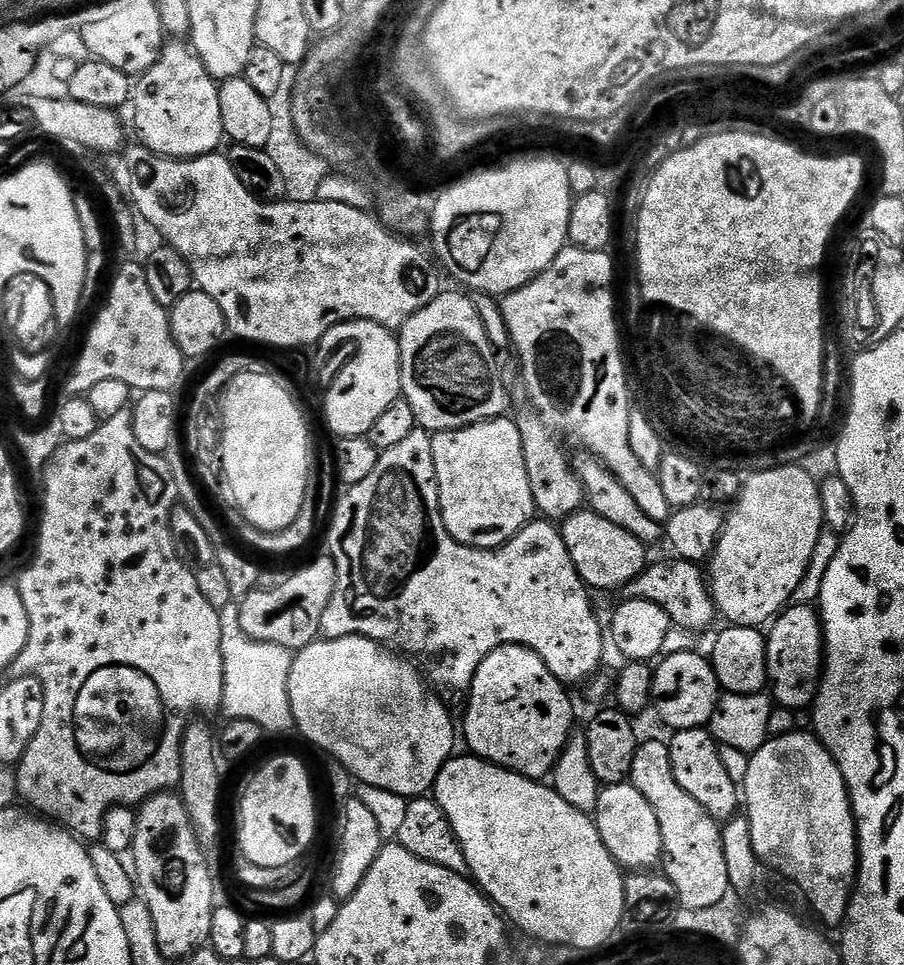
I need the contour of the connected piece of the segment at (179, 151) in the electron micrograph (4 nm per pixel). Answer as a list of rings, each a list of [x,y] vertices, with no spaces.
[[[165,43],[158,62],[154,62],[154,66],[150,66],[150,70],[146,70],[144,75],[135,81],[130,103],[132,103],[132,120],[136,123],[136,136],[140,139],[137,141],[154,154],[169,160],[193,160],[199,156],[213,155],[219,149],[216,147],[222,142],[225,143],[217,81],[213,80],[206,66],[187,43]]]

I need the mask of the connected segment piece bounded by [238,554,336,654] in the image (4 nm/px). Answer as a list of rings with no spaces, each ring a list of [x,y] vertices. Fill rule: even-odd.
[[[321,554],[313,564],[297,570],[288,576],[277,588],[261,586],[255,592],[246,594],[240,601],[238,622],[242,622],[242,630],[258,642],[277,644],[295,654],[300,649],[310,646],[320,636],[322,614],[326,614],[326,606],[334,594],[336,585],[336,567],[331,556]]]

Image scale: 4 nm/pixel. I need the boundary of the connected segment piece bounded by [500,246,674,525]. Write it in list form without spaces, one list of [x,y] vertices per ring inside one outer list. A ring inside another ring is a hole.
[[[566,246],[561,250],[552,265],[547,268],[541,276],[535,276],[526,286],[522,286],[518,290],[508,293],[507,296],[500,300],[500,310],[502,318],[506,322],[506,330],[512,339],[512,348],[516,356],[520,359],[520,376],[524,379],[524,392],[528,395],[528,400],[532,403],[532,408],[538,415],[533,418],[529,424],[526,422],[520,424],[520,433],[522,434],[522,450],[526,458],[526,474],[530,478],[530,494],[534,496],[536,503],[536,511],[541,517],[547,518],[552,522],[563,522],[572,515],[573,512],[581,511],[582,505],[585,503],[584,487],[576,481],[572,474],[572,466],[570,463],[569,453],[564,453],[564,448],[560,444],[556,444],[556,436],[548,428],[553,428],[556,432],[561,432],[564,436],[573,436],[577,440],[581,449],[592,452],[601,462],[611,471],[618,482],[622,484],[630,492],[634,502],[638,502],[638,506],[642,506],[643,512],[648,517],[654,518],[654,522],[667,525],[669,516],[672,515],[673,509],[670,502],[666,502],[666,494],[662,491],[662,486],[658,482],[655,471],[646,466],[642,466],[642,462],[638,462],[638,458],[634,454],[634,450],[630,450],[630,418],[634,411],[632,405],[633,397],[630,395],[630,376],[626,371],[626,356],[622,351],[622,332],[618,327],[618,312],[616,316],[616,300],[612,297],[612,260],[608,257],[607,251],[599,252],[598,250],[586,250],[585,248],[577,248],[575,246]]]

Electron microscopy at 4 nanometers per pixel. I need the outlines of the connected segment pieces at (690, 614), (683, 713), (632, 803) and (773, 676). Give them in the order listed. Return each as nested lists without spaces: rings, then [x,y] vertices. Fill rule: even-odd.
[[[671,558],[672,560],[660,560],[649,563],[648,567],[638,574],[625,588],[622,589],[625,597],[634,600],[654,602],[666,610],[666,614],[672,619],[673,625],[684,628],[688,632],[700,634],[703,628],[711,626],[718,620],[718,609],[712,598],[709,583],[700,571],[701,565],[692,564],[689,560]]]
[[[693,650],[665,656],[655,665],[652,674],[651,707],[675,730],[705,727],[712,719],[722,695],[711,663],[705,657],[703,660],[698,653]]]
[[[632,783],[601,787],[594,819],[598,834],[602,834],[602,842],[606,850],[610,850],[610,854],[621,869],[652,870],[661,863],[664,851],[662,830],[658,830],[658,818],[650,802],[646,802],[646,798],[638,794],[638,790]]]
[[[792,604],[785,607],[771,621],[766,639],[771,699],[782,708],[807,709],[815,701],[826,663],[824,626],[820,623],[819,611],[811,604]]]

